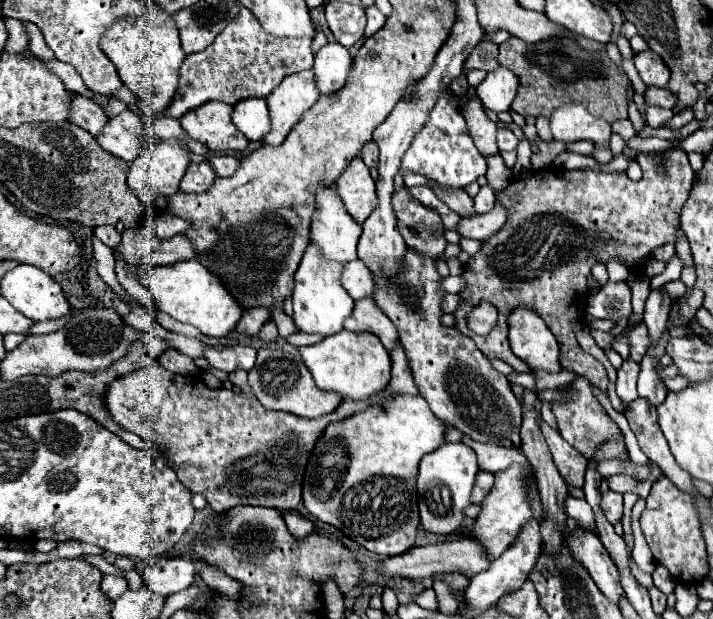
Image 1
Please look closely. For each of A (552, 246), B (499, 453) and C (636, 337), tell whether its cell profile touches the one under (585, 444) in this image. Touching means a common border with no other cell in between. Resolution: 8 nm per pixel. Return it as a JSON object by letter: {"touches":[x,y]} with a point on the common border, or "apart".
{"A":{"touches":[585,378]},"B":"apart","C":"apart"}

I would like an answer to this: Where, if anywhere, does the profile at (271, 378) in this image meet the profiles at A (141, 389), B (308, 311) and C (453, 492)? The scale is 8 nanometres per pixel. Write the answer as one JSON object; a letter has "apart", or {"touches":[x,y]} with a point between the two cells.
{"A":{"touches":[296,414]},"B":"apart","C":"apart"}

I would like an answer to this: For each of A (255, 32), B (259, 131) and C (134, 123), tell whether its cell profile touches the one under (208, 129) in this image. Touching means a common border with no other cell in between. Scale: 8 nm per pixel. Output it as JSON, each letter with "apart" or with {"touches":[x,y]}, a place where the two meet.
{"A":{"touches":[206,102]},"B":{"touches":[236,126]},"C":"apart"}

